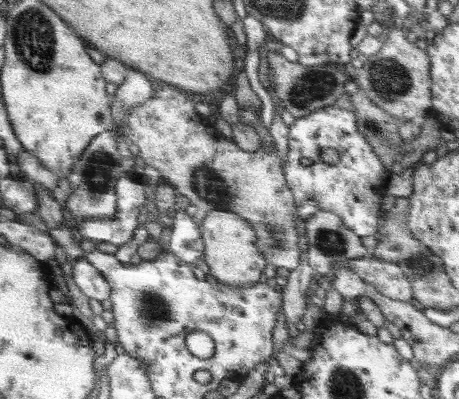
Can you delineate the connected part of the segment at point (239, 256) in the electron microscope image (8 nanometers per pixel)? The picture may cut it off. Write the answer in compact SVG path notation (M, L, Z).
M210 211L203 218L200 229L206 243L204 261L210 268L209 275L216 278L220 284L234 288L252 288L252 285L259 283L262 269L266 267L266 258L256 246L258 236L246 218L231 211Z

